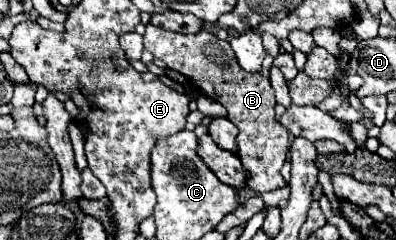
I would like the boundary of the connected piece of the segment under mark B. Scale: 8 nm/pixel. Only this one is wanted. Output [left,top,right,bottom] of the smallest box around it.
[143,24,289,192]

